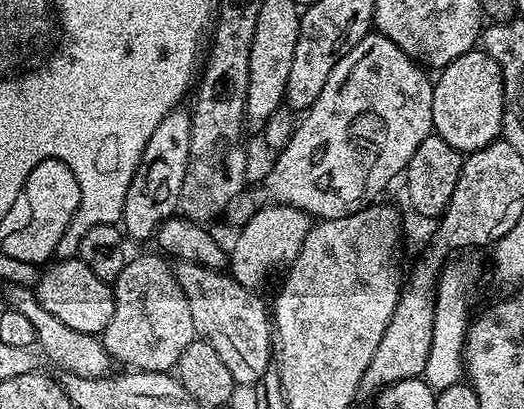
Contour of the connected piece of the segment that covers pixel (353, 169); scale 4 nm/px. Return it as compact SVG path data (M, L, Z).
M371 33L362 38L353 49L344 57L340 57L340 61L336 61L336 69L332 69L332 73L328 73L328 82L325 83L324 89L320 89L320 97L316 97L316 101L301 116L302 124L293 128L292 134L286 140L284 146L277 152L278 160L270 167L270 172L266 175L266 180L262 183L259 191L251 190L249 193L237 195L232 201L232 205L226 210L225 218L231 219L235 223L235 228L245 228L246 222L253 217L254 212L258 210L260 205L281 205L283 207L294 207L298 211L304 211L307 215L315 220L323 219L339 219L345 215L354 215L358 211L363 211L375 202L374 199L394 178L401 176L405 172L408 161L412 161L412 153L416 153L420 141L424 141L431 135L434 129L432 121L432 93L434 85L431 76L426 76L427 72L410 56L404 53L404 49L400 49L400 45L396 45L388 37L377 33Z

